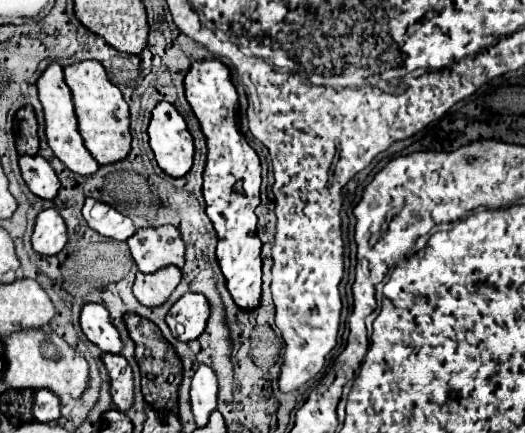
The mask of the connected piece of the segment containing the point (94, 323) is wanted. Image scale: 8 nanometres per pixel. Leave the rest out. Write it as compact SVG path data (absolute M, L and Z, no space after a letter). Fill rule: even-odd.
M86 304L80 314L80 326L86 338L96 344L102 352L120 354L122 352L122 338L116 326L110 320L110 314L100 304Z

